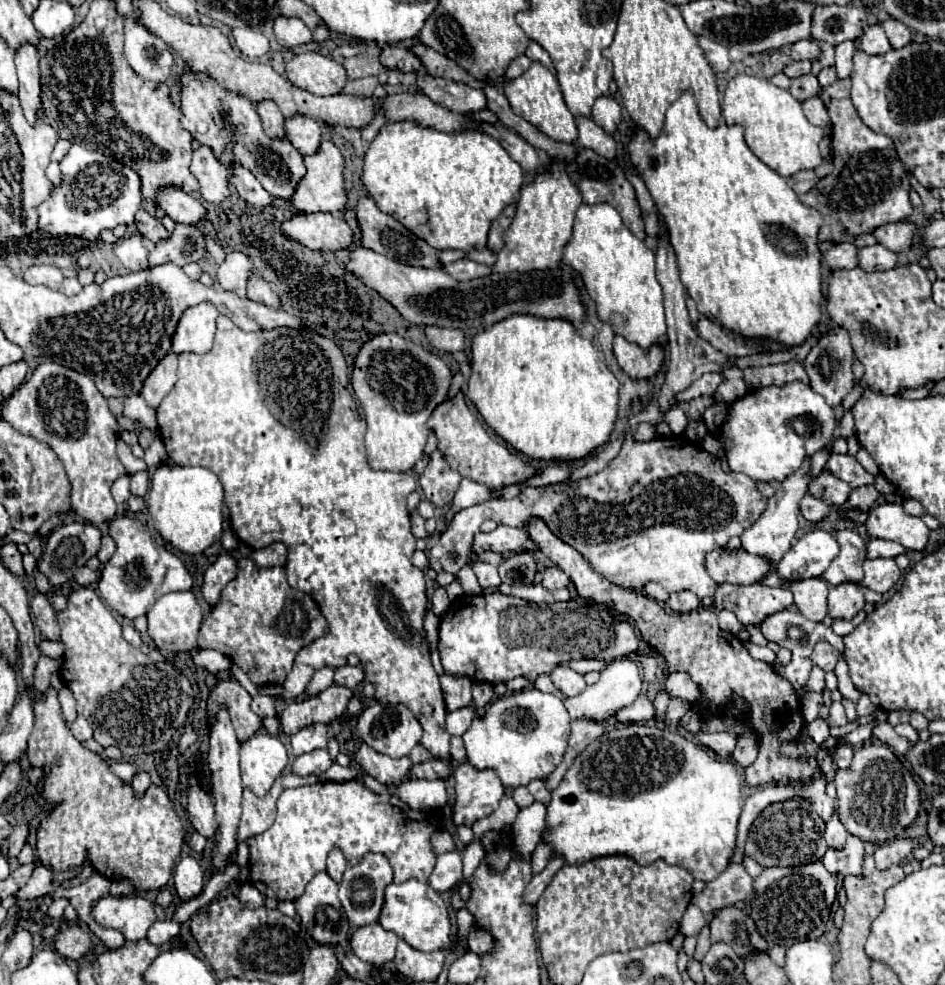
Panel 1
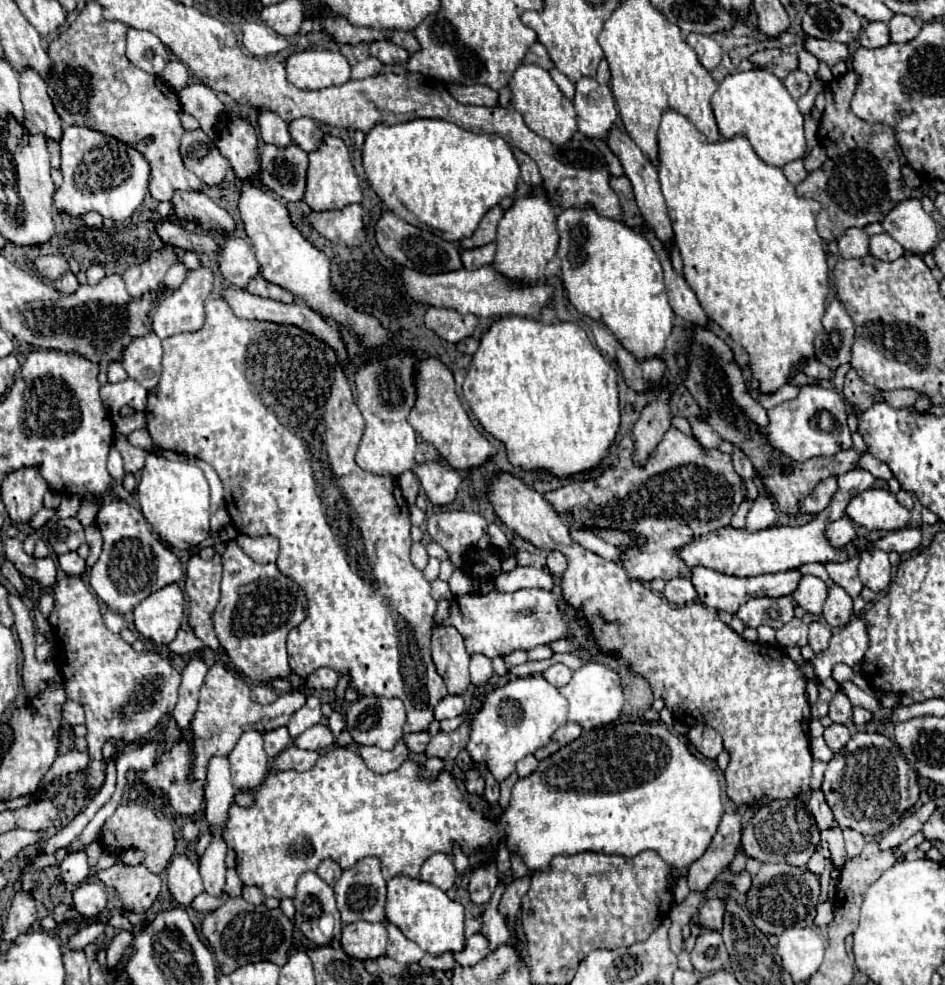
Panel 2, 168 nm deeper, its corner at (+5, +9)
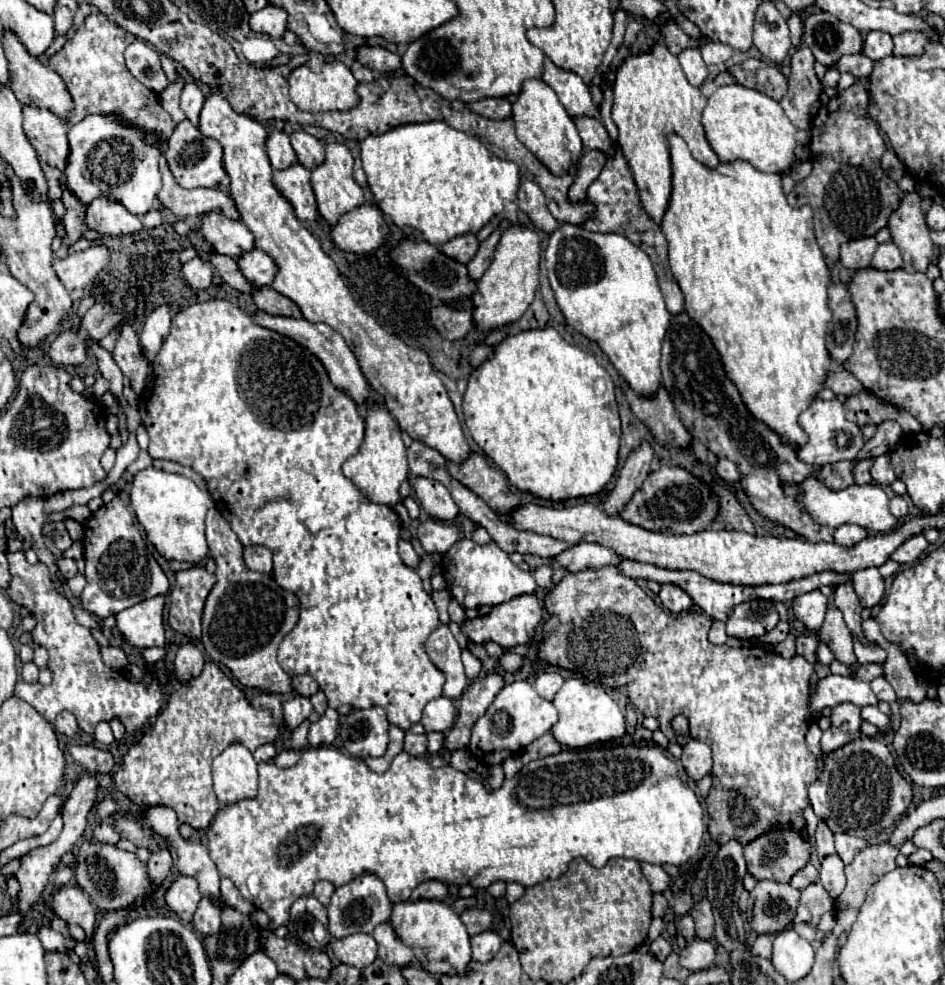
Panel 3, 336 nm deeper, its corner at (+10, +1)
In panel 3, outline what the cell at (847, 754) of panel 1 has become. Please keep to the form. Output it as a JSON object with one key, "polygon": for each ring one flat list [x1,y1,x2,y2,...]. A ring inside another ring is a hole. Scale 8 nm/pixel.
{"polygon":[[830,726,830,728,822,734,822,752,824,752,824,754,830,754,830,752,846,746,850,740,852,740,850,734,842,732,840,728]]}

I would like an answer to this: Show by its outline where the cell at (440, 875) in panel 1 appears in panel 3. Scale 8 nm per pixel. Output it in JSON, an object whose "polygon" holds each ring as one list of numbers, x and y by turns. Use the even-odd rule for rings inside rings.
{"polygon":[[426,880,426,882,418,884,412,892,412,900,420,900,420,898,446,900,448,898,448,886,444,882,438,882,438,880]]}

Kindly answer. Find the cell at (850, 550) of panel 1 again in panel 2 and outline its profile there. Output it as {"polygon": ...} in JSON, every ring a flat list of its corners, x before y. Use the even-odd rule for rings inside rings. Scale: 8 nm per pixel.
{"polygon":[[859,556,851,558,851,560,847,560,847,562,841,562,841,564,835,564,835,562,825,564,831,580,833,580,837,586,845,588,845,592,847,592,853,600,855,600,855,598,861,594,861,590,863,590,863,584,859,582,859,576,857,576,857,566,859,566]]}

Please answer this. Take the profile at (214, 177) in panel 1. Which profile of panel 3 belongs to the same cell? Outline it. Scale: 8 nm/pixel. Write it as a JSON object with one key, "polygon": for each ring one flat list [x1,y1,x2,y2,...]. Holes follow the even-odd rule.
{"polygon":[[184,120,176,126,174,134,168,140,166,158,176,182,182,188,216,188,226,178,226,172,222,168,222,146,216,140,202,136,202,132,192,126,190,120]]}

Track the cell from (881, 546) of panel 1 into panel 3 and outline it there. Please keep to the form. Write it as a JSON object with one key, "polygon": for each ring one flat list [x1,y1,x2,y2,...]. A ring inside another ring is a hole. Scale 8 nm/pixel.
{"polygon":[[914,534,910,536,904,544,900,544,894,552,892,552,892,560,898,564,910,564,914,562,924,550,928,548,928,540,922,534]]}

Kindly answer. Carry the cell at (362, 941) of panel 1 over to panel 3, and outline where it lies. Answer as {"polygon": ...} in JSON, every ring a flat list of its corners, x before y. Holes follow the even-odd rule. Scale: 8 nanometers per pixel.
{"polygon":[[352,934,340,940,332,940,332,952,342,964,364,968,376,960,378,944,372,934]]}

